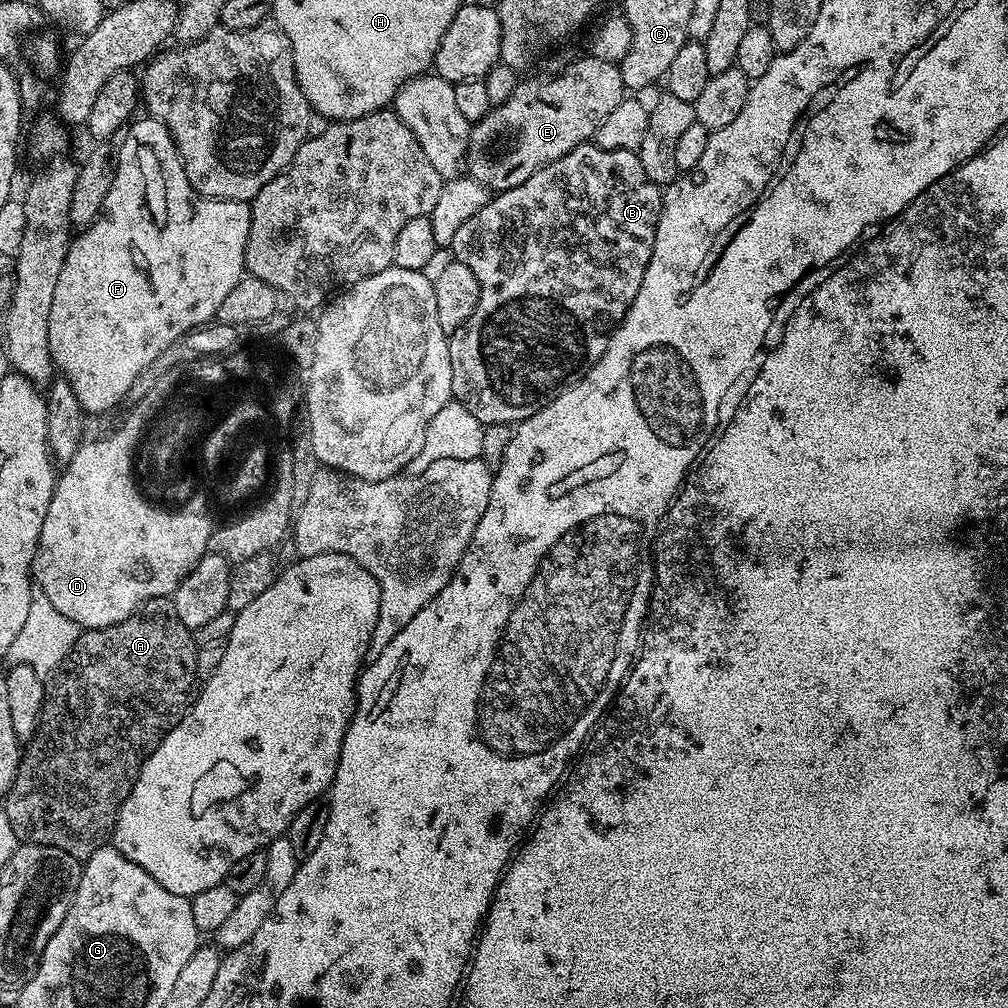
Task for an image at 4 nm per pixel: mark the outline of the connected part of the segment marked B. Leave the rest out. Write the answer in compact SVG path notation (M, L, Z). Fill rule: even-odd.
M585 142L578 145L574 150L567 152L562 158L558 158L554 162L542 166L534 174L530 174L530 178L526 178L526 182L522 182L522 186L514 186L505 192L495 193L489 199L488 204L482 206L482 210L478 210L478 214L470 214L470 218L466 218L466 222L462 222L462 226L458 226L458 230L454 230L454 238L452 239L450 247L455 256L455 263L461 264L462 266L470 266L474 278L478 278L478 282L480 283L480 297L478 298L478 306L474 306L474 314L470 314L470 318L466 318L466 322L462 322L462 326L458 326L458 330L454 330L454 334L448 337L452 394L459 404L466 406L466 410L470 410L470 414L474 414L474 418L478 418L480 424L515 425L521 420L530 418L535 412L542 410L542 406L549 404L555 396L562 394L570 386L574 386L574 382L582 379L598 362L598 358L602 358L602 354L606 354L606 346L610 342L612 331L623 322L625 314L630 310L630 306L638 294L638 286L642 286L642 278L646 274L646 266L650 262L650 254L654 250L654 238L656 237L656 227L658 226L658 218L660 217L661 199L661 185L650 182L650 178L646 178L646 170L642 170L642 162L636 152L631 152L630 150L602 150L594 142Z

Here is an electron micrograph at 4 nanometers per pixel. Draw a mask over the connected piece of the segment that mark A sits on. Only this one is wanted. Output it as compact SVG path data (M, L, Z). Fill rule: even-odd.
M166 596L150 598L141 611L135 616L128 616L121 624L81 631L78 642L74 642L70 654L66 654L66 658L56 667L56 671L47 677L44 705L40 711L40 724L32 739L23 745L14 786L10 786L10 790L3 797L2 810L9 819L10 826L13 827L20 844L54 846L58 850L66 850L66 854L83 862L90 854L94 854L94 850L105 847L111 841L122 802L126 802L145 760L160 745L167 732L187 714L194 699L194 693L198 688L196 650L193 629L182 626L182 618L178 618L178 610L174 610L174 602Z

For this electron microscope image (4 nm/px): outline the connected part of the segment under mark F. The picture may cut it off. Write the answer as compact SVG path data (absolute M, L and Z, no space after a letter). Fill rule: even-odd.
M151 118L143 119L133 119L123 133L124 141L121 142L120 148L118 147L116 157L114 186L110 186L106 194L104 208L100 211L100 215L87 228L77 231L71 237L66 262L62 266L62 274L58 274L58 286L54 286L54 302L50 306L48 334L52 363L59 371L60 368L64 371L61 372L62 379L70 382L74 394L78 394L78 402L88 414L108 412L124 395L128 396L139 375L150 366L154 358L158 357L166 346L184 332L207 325L215 317L218 306L222 306L222 301L230 295L230 290L234 290L234 286L238 286L240 279L246 275L244 255L246 242L250 238L251 203L210 200L206 196L201 196L199 192L195 192L186 178L186 170L182 166L170 130L166 130L162 122Z

